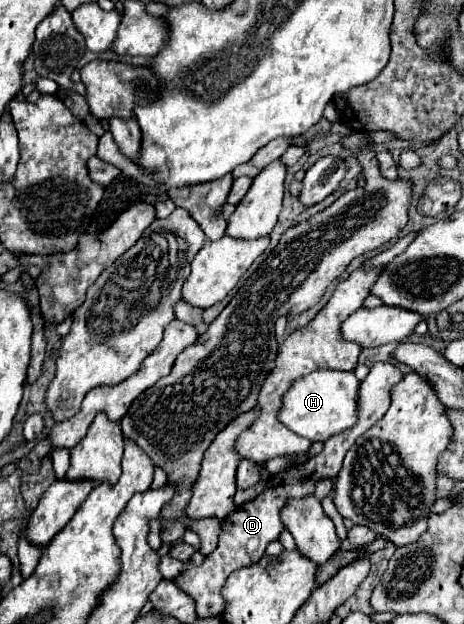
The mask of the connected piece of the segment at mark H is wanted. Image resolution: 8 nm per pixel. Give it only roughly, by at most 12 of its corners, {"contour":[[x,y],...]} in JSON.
{"contour":[[319,369],[285,391],[277,419],[309,441],[357,421],[353,371]]}

